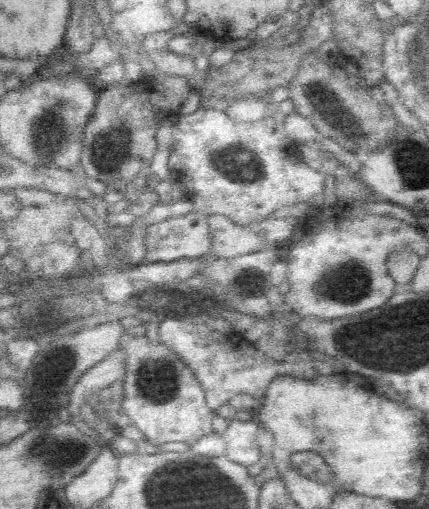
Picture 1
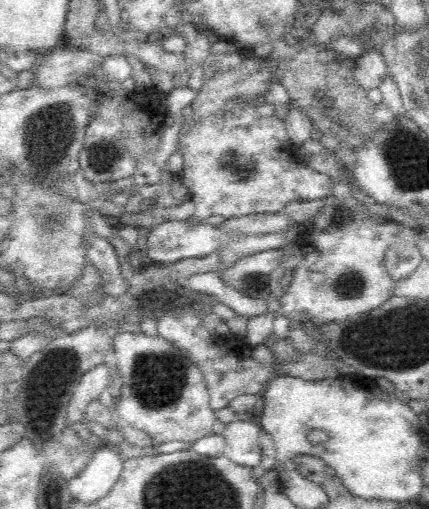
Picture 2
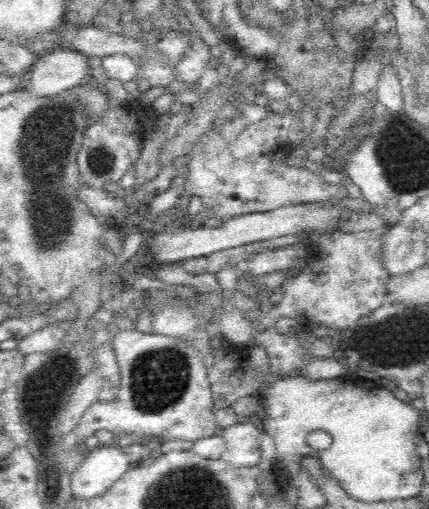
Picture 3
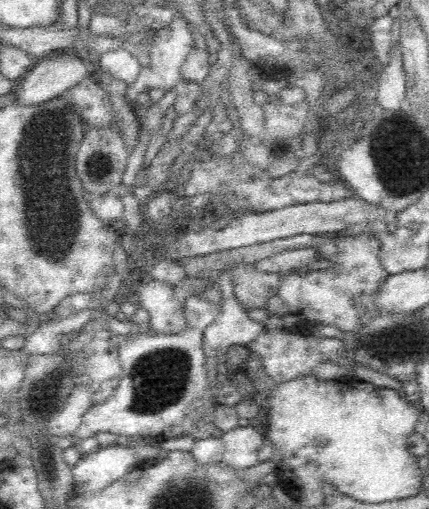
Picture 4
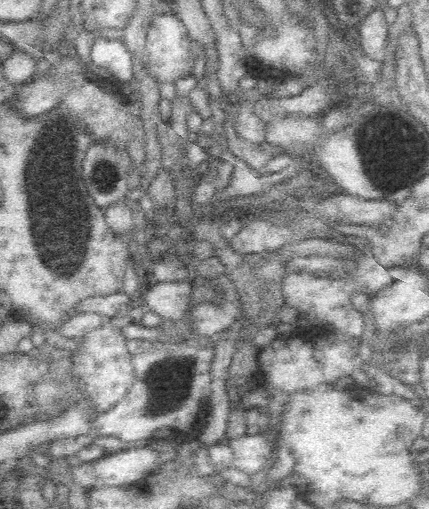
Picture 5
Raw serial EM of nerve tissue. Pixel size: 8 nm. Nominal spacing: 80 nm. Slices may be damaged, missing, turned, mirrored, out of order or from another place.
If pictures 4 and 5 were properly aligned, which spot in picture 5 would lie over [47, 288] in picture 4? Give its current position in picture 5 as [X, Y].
[55, 293]

